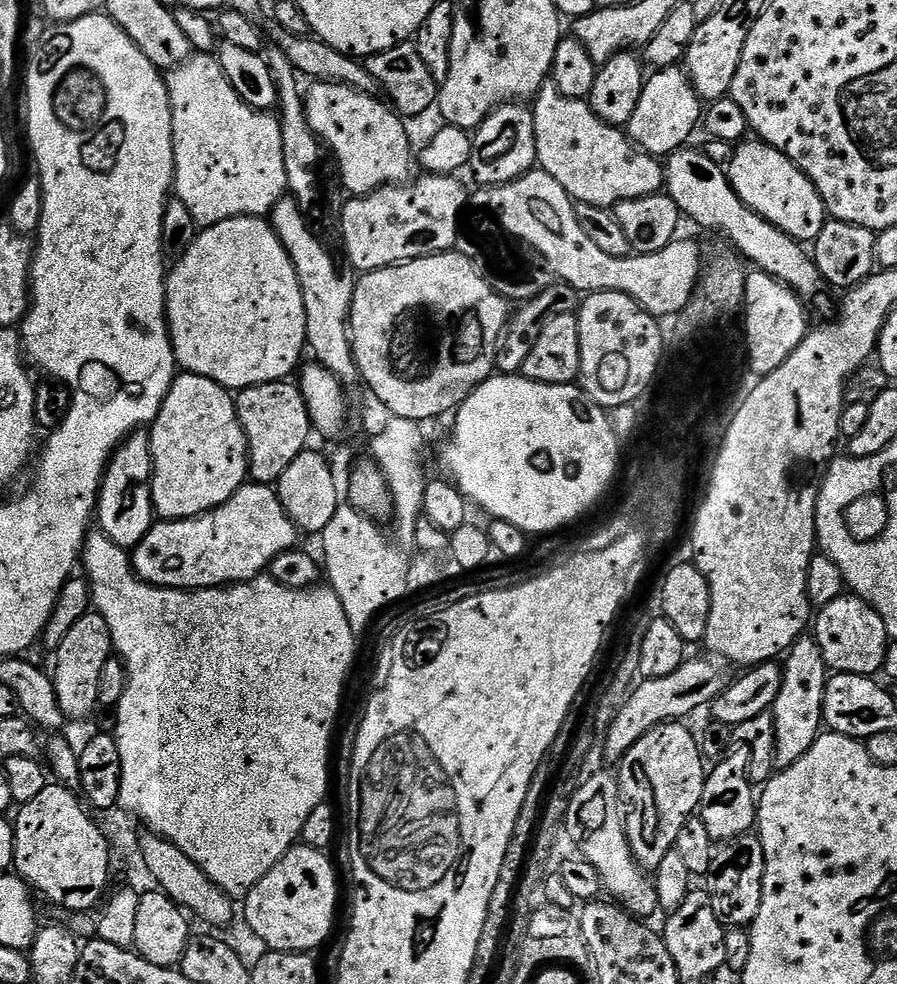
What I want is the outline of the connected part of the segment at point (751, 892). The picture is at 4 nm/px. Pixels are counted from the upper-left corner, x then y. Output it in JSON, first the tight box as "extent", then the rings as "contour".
{"extent":[706,834,764,930],"contour":[[[749,834],[729,840],[713,855],[712,865],[706,877],[708,900],[714,906],[714,914],[728,930],[744,930],[755,920],[762,902],[764,881],[764,851],[759,835]]]}

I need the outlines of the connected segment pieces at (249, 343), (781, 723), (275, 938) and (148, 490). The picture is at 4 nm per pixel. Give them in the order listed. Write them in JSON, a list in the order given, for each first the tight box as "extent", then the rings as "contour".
[{"extent":[166,216,308,390],"contour":[[[239,216],[230,218],[226,222],[218,222],[214,226],[197,231],[197,236],[193,238],[192,245],[185,247],[181,251],[176,264],[171,265],[166,276],[168,289],[166,298],[168,299],[168,333],[172,335],[172,349],[176,355],[176,363],[184,372],[193,372],[202,378],[210,378],[218,382],[223,388],[229,390],[239,390],[258,386],[259,384],[269,384],[279,380],[287,381],[292,371],[295,373],[301,367],[302,359],[300,355],[306,352],[308,335],[306,334],[306,306],[302,302],[302,290],[298,282],[298,274],[290,262],[290,254],[282,246],[278,234],[272,229],[271,223],[267,219],[259,216]]]},{"extent":[771,634,830,768],"contour":[[[805,634],[788,649],[782,660],[784,681],[778,690],[771,713],[775,722],[775,767],[788,768],[798,760],[821,735],[824,716],[824,695],[830,669],[822,658],[822,650],[811,635]]]},{"extent":[243,846,336,953],"contour":[[[297,846],[243,897],[244,920],[273,952],[311,953],[332,932],[336,920],[336,872],[319,848]]]},{"extent":[98,431,157,550],"contour":[[[147,431],[133,432],[112,454],[98,497],[99,529],[125,550],[135,549],[157,519],[152,504],[152,441]]]}]

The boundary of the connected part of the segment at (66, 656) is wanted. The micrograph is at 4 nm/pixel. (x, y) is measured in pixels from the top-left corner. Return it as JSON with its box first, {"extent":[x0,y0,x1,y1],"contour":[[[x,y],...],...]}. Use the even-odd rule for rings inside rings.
{"extent":[55,610,113,721],"contour":[[[89,610],[70,629],[70,634],[62,638],[60,647],[55,649],[56,693],[58,706],[62,706],[65,717],[69,721],[84,720],[98,708],[98,682],[102,682],[102,666],[106,666],[109,656],[113,655],[110,626],[106,626],[106,618],[95,610]]]}

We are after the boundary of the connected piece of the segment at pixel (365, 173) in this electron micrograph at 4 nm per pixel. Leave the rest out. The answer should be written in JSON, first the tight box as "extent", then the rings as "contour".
{"extent":[304,82,414,197],"contour":[[[316,82],[311,87],[304,97],[306,118],[316,137],[332,147],[340,163],[340,176],[353,197],[367,196],[378,188],[409,179],[408,167],[412,160],[414,164],[414,152],[412,156],[405,121],[383,99],[375,100],[375,95],[345,84]]]}

